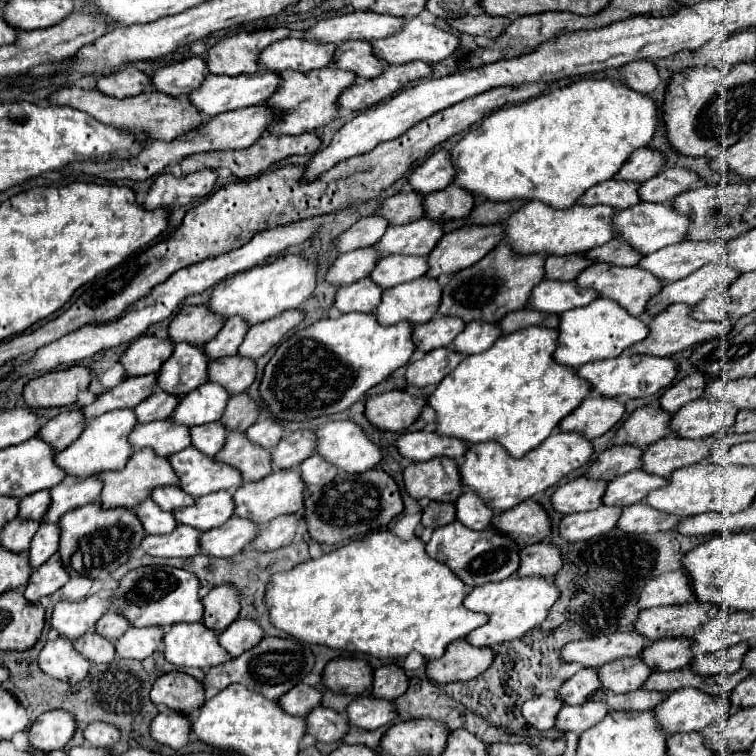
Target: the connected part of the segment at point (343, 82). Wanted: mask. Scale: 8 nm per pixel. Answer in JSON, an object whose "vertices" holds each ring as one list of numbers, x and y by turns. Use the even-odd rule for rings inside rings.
{"vertices":[[333,65,309,71,301,75,299,71,283,71,281,83,277,85,277,91,265,99,265,107,269,107,275,113,273,123,269,125,271,135,299,135,307,131,315,131,323,125,327,125,333,117,337,117,337,99,343,93,345,87,355,83,357,77,351,71,341,71]]}

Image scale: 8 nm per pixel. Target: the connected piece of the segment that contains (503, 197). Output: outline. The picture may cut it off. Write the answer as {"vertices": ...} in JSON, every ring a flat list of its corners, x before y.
{"vertices":[[579,79,579,81,573,81,565,87,559,87,559,89,553,89,549,93,543,93,539,97,533,97,525,103,519,103,519,105,509,105,509,107,503,107,503,109,497,109,493,111,489,117,485,117,477,129,473,129,471,133,467,133,451,151,451,161,455,163,455,183,467,191,471,191,473,195,477,197,485,197,489,201,509,201,509,199,539,199,539,201,545,201,549,203,551,207,555,209,565,209,565,207,571,207,579,201,579,197,593,185,601,183,601,181,607,181,607,179,613,179,615,173,621,169,621,165,627,161,627,157,639,149,639,147,645,147,655,129,657,129,657,123,659,123,659,113,657,113,657,105,651,97,643,95,643,93,637,93,633,89,629,89,627,85,623,83,613,83,609,79]]}

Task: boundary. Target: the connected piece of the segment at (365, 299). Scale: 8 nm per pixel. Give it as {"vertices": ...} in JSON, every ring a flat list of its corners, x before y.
{"vertices":[[369,277,355,281,353,285,343,285,337,289,335,307,343,313,359,311,359,313,373,313,381,303,383,289,373,283]]}

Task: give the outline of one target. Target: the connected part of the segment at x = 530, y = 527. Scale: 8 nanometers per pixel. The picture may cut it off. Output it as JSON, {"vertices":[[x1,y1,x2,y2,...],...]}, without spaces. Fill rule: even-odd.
{"vertices":[[525,499,513,509,493,517,493,527,517,539,519,547,543,541,551,533,551,525,551,515,543,509,541,503,533,499]]}

